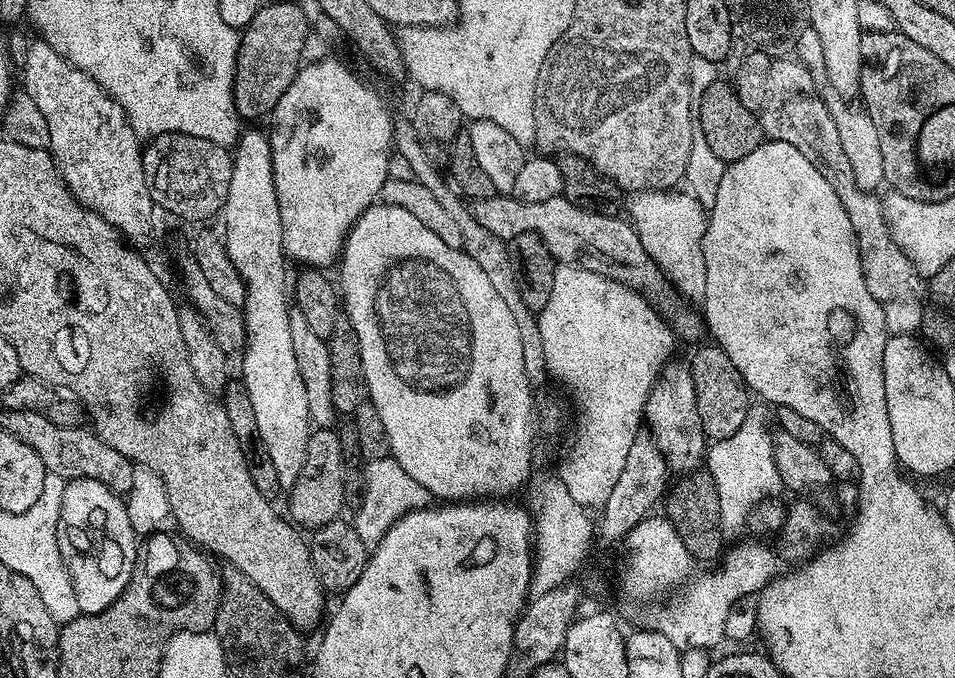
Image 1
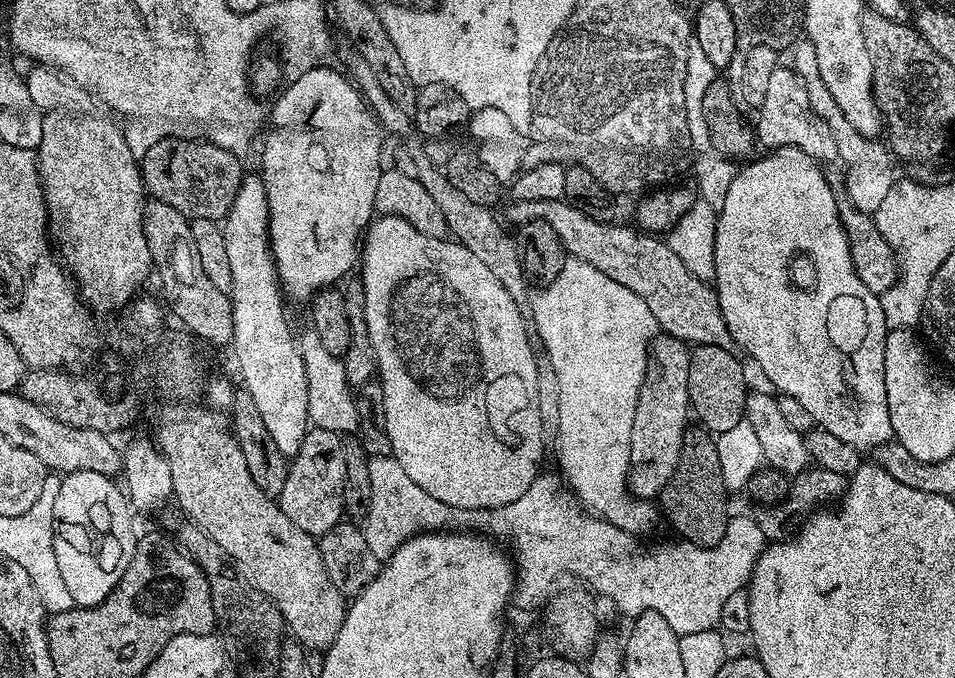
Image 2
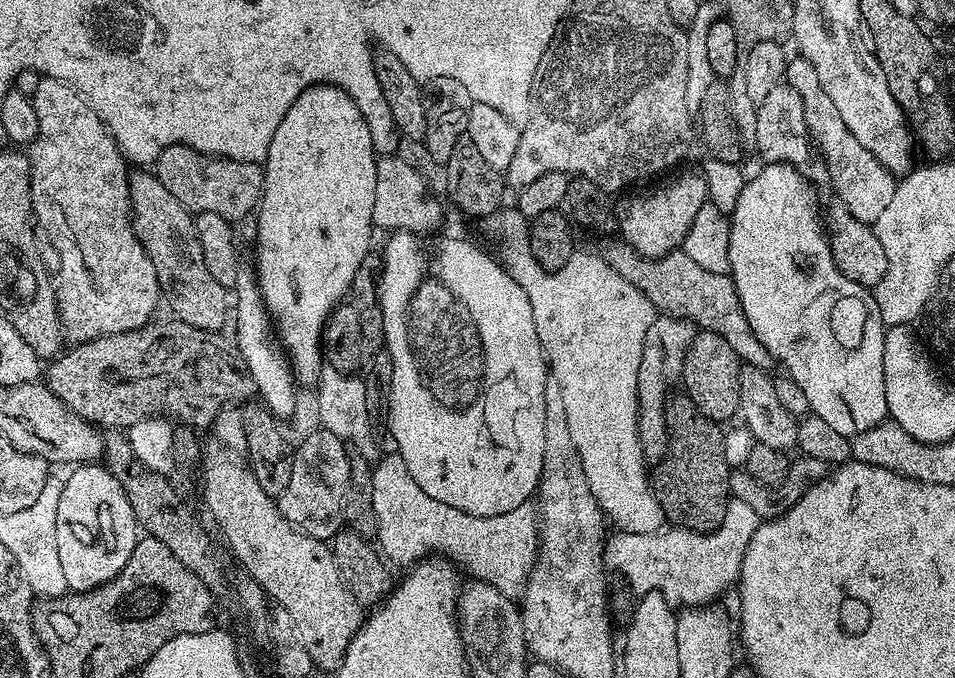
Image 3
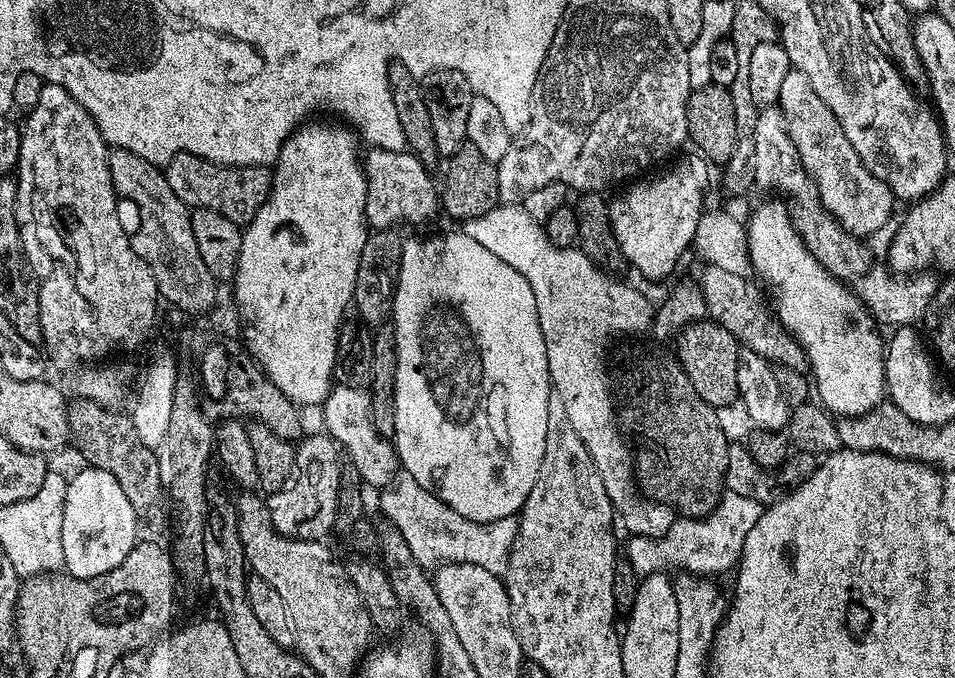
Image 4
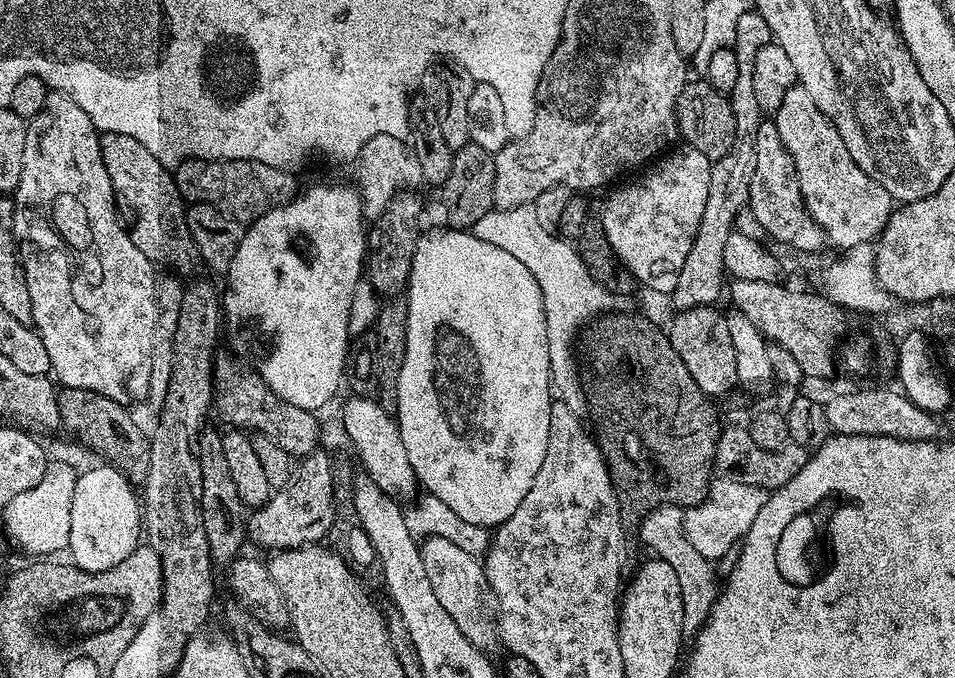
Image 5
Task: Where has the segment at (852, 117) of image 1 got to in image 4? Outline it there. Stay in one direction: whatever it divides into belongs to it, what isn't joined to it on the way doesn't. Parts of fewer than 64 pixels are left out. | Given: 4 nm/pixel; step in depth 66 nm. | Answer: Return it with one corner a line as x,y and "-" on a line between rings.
793,67
786,74
786,78
782,81
782,94
778,107
786,120
790,142
794,142
794,150
798,150
798,158
808,178
814,182
816,193
820,195
820,202
824,209
846,231
861,238
871,238
880,228
885,227
892,216
892,203
894,203
892,191
889,190
885,180
874,178
874,174
866,170
862,158
858,158
854,146
850,146
850,138
846,138
846,133
842,131
838,118
834,118
834,110
830,110
830,106
826,106
826,102
818,98
814,86
810,86
810,78
806,78
802,70

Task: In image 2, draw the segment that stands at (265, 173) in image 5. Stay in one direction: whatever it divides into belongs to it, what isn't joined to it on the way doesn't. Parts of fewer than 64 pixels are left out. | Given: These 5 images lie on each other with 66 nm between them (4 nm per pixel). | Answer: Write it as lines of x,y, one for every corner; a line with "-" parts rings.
171,136
170,138
162,138
162,142
154,142
154,146
150,146
150,150
146,150
146,154
142,158
142,175
144,177
144,186
147,195
151,197
151,199
166,202
166,206
174,206
174,210
178,210
183,216
188,217
189,221
206,218
207,220
220,222
228,215
230,208
234,206
238,188
242,186
244,182
246,169
244,169
240,163
242,163
241,157
236,156
230,150
222,150
222,146
206,144
199,140
184,140
181,136

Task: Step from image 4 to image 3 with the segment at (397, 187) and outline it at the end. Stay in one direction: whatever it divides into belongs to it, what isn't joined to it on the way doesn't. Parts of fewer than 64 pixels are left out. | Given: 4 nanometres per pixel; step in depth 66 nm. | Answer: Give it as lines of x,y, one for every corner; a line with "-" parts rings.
388,154
376,162
376,185
374,186
374,214
372,223
377,229
385,228
385,233
415,232
435,233
440,224
440,204
432,197
426,181
412,164
399,160
399,155

